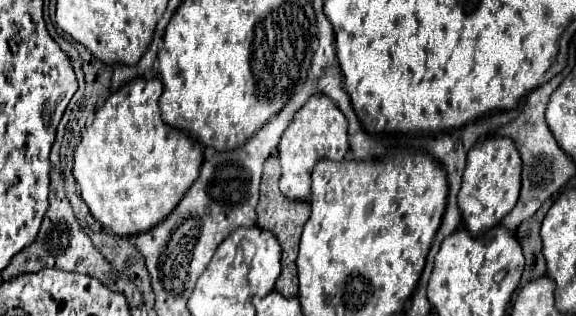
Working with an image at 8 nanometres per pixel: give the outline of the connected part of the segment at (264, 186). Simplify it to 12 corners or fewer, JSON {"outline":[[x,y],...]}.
{"outline":[[279,157],[265,161],[257,225],[273,231],[283,249],[275,289],[293,297],[299,237],[309,219],[307,201],[279,191]]}

